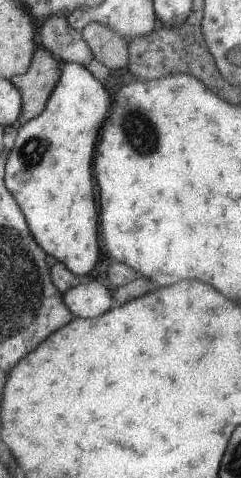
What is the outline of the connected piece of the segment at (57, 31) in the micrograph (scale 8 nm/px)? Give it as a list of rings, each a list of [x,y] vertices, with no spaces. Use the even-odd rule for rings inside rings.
[[[50,16],[40,25],[41,45],[62,62],[72,62],[85,67],[93,58],[81,33],[70,27],[66,16]]]

